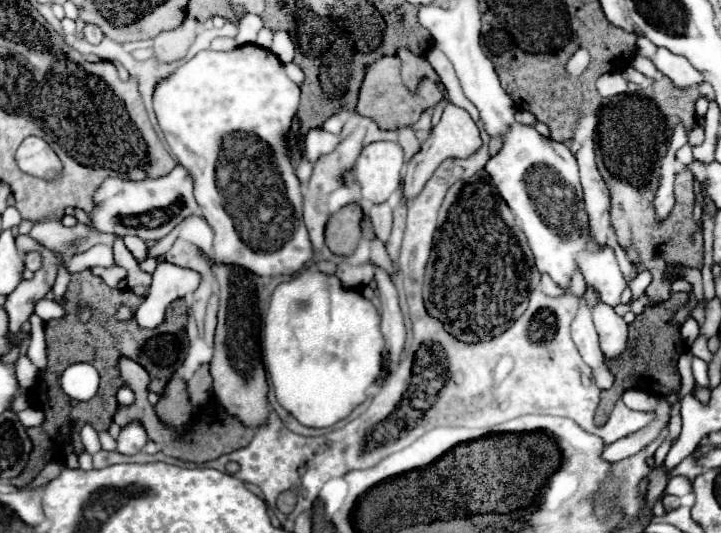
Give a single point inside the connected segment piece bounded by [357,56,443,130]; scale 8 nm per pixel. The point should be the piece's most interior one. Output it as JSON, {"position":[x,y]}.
{"position":[384,97]}

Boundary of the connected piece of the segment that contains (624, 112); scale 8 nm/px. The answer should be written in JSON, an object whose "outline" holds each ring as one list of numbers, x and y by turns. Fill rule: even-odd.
{"outline":[[659,78,647,90,625,96,617,104,607,104,601,110,599,140,597,140,597,166,611,192,611,222,617,232,621,248,637,272,649,270,653,282,647,286,645,296,651,304,663,302,671,296,671,284,667,276,677,266,703,268,703,236,693,218,695,192,693,176,687,168,675,176,675,206,665,220,657,220,653,206,655,192,661,182,661,152,671,140,671,132,681,124,687,132,697,124,695,100,699,90,679,90,669,78]]}

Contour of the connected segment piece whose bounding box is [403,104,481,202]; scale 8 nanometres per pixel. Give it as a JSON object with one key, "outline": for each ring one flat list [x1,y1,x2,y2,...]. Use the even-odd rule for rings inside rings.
{"outline":[[449,104,441,116,441,122,431,130,429,138,423,142,423,146,419,148,419,152,409,160,405,176,403,176,403,198,405,202,411,202,413,198,417,198,425,186,425,182,433,176,433,172,437,170,437,166,445,160,445,158,467,158,471,156,477,148,481,146,481,138,479,138,479,128,475,126,475,122,471,120,471,116,459,108]]}

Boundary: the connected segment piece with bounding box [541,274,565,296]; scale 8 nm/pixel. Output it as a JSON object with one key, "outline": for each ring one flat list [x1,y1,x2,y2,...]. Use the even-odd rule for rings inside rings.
{"outline":[[547,274,541,276,541,290,543,290,545,294,549,294,549,296,561,296,561,294,565,294,565,290,559,288]]}

